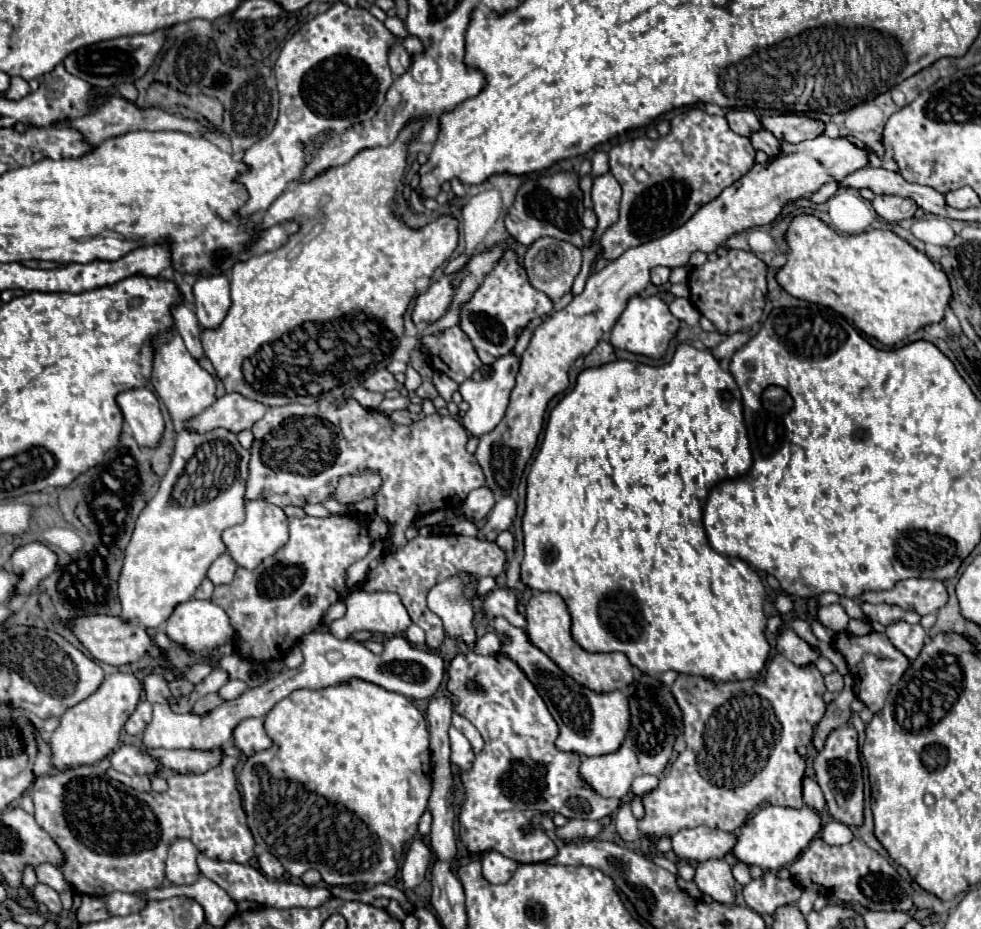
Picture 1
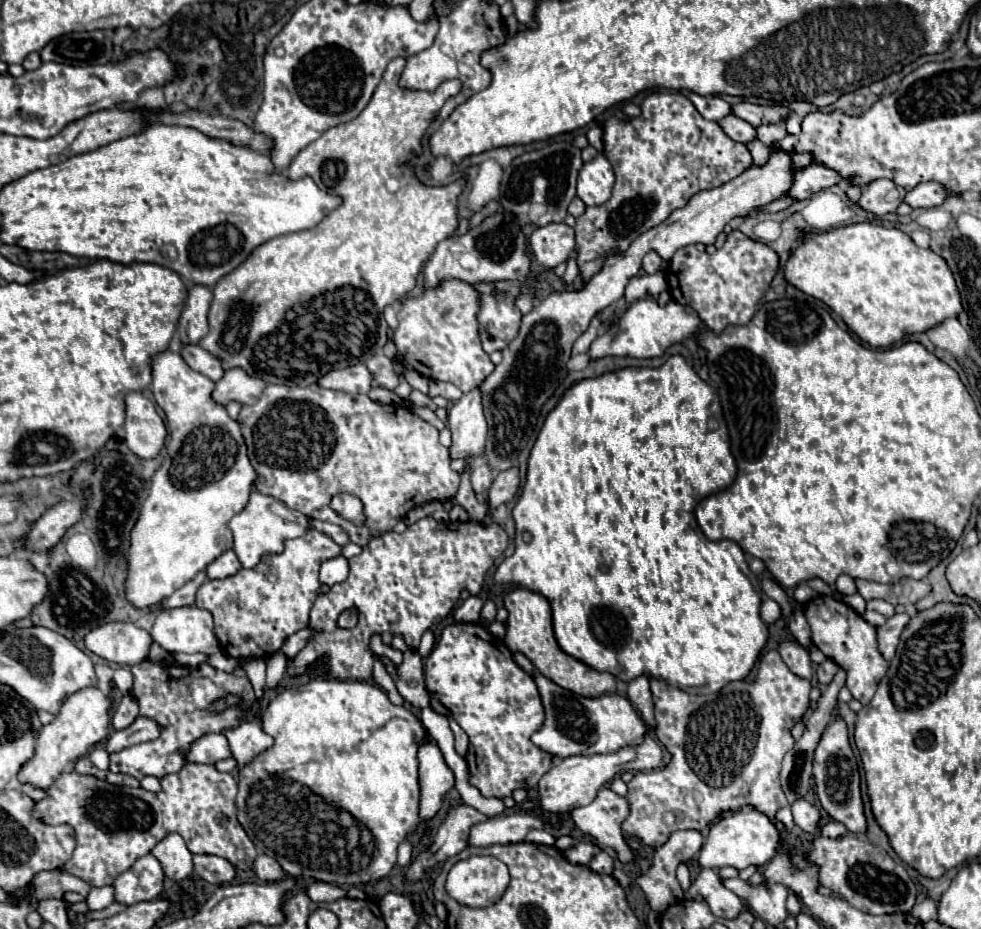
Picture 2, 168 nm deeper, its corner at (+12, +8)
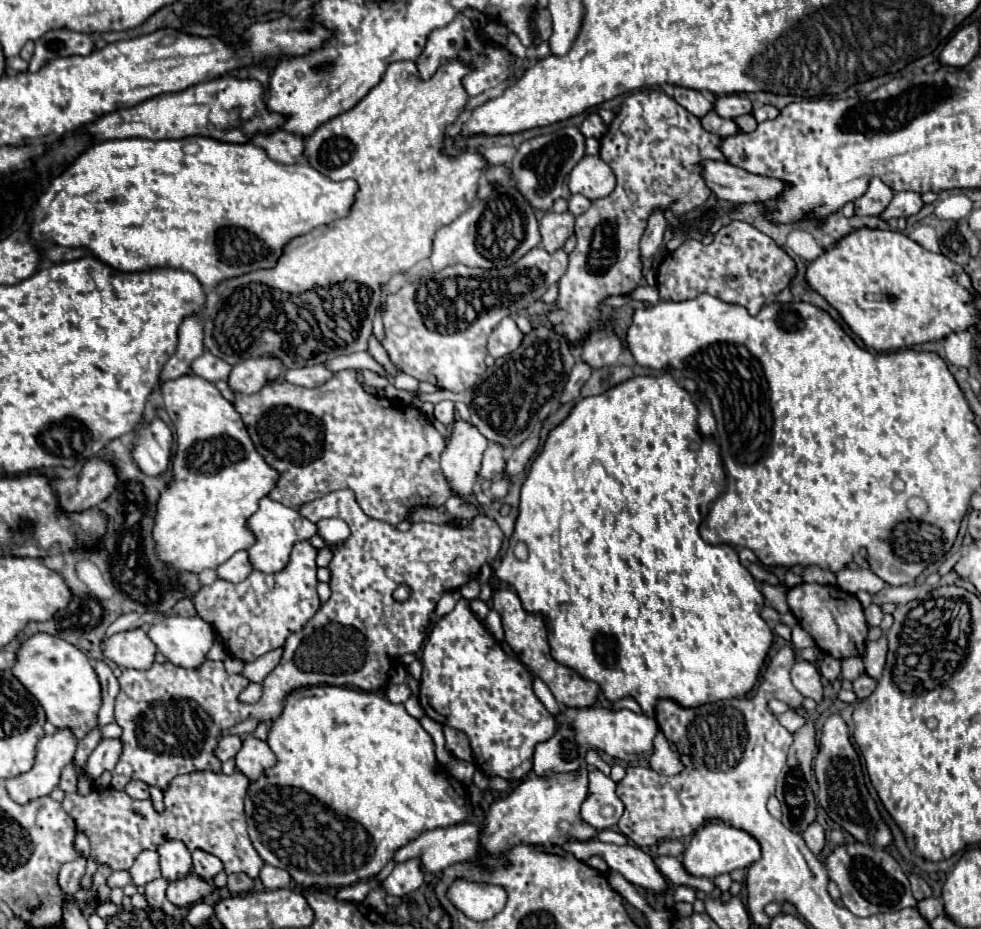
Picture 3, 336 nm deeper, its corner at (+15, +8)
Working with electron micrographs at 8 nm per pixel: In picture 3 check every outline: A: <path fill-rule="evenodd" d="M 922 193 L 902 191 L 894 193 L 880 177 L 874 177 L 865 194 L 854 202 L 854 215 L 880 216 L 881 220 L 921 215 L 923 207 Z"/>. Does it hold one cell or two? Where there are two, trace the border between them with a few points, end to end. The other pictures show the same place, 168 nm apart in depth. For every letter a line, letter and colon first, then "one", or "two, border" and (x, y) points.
A: two, border (894, 193), (891, 200), (880, 213), (880, 216)

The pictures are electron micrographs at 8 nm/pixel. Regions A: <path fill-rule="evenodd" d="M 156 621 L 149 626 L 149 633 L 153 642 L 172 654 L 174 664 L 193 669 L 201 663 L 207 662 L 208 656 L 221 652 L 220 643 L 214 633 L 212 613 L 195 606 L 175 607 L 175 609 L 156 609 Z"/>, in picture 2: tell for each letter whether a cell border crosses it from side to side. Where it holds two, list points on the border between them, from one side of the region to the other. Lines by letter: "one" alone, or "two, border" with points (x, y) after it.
A: two, border (172, 654), (175, 652), (203, 652), (208, 655)

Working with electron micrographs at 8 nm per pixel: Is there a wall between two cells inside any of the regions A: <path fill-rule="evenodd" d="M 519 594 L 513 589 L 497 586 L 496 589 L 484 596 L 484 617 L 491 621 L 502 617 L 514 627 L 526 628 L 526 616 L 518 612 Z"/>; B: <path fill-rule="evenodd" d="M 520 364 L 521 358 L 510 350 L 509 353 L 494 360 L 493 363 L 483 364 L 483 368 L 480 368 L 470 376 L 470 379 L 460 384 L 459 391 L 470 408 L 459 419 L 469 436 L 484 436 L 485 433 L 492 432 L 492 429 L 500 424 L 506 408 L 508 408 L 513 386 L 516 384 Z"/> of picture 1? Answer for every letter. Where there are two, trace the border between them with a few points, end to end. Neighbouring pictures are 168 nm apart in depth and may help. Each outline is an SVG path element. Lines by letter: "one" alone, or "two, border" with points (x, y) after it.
A: one
B: one

